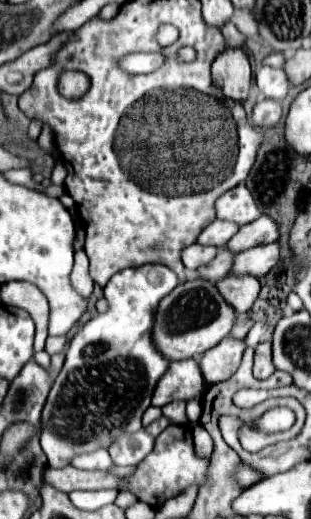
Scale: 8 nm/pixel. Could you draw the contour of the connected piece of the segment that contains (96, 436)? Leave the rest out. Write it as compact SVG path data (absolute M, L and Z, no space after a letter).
M141 265L123 269L111 277L105 287L109 311L95 315L75 333L67 347L63 369L53 381L41 411L39 443L47 455L49 467L67 467L75 455L89 453L99 447L109 449L121 435L141 429L141 415L151 405L153 389L169 367L169 361L155 349L151 339L151 325L155 315L153 311L157 311L159 301L169 295L177 283L177 275L165 265Z

